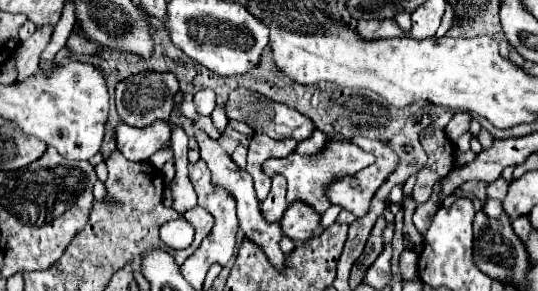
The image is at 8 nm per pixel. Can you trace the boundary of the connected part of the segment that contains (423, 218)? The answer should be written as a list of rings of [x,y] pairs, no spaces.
[[[436,183],[434,195],[430,197],[430,201],[426,201],[424,205],[418,205],[415,209],[412,221],[414,221],[414,225],[420,233],[424,233],[428,229],[428,225],[434,217],[434,211],[436,211],[436,205],[438,205],[438,193],[440,193],[440,183]]]

